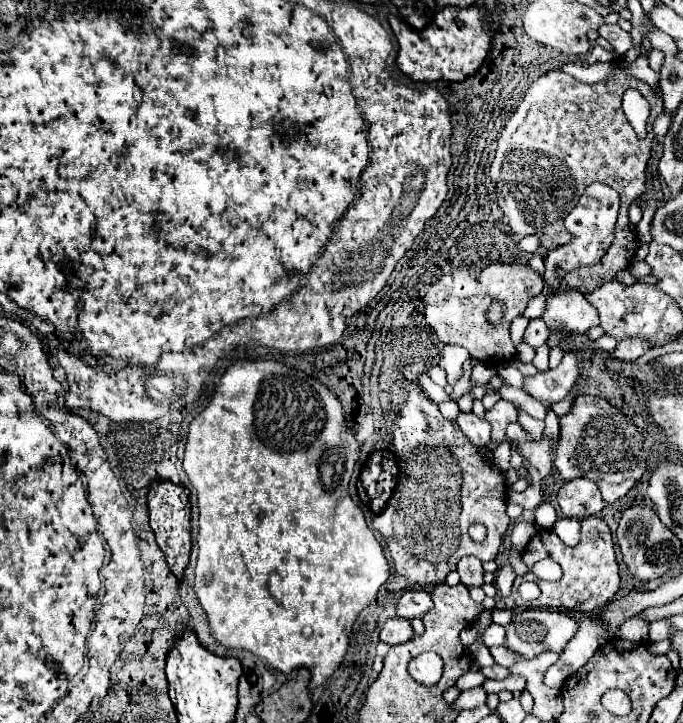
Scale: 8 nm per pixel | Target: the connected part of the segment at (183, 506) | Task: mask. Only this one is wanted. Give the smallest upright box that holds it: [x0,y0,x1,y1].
[147,479,191,579]

